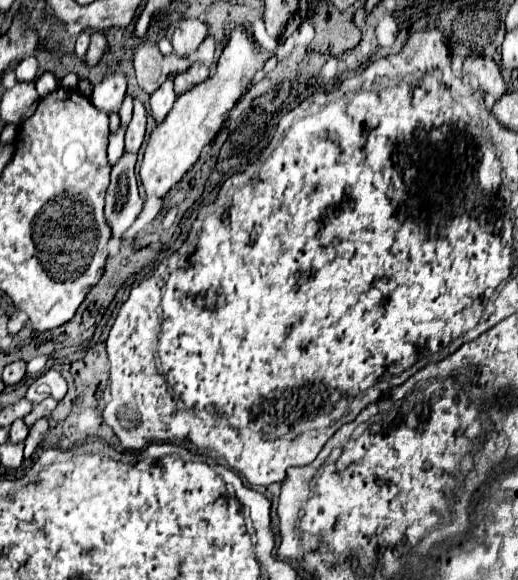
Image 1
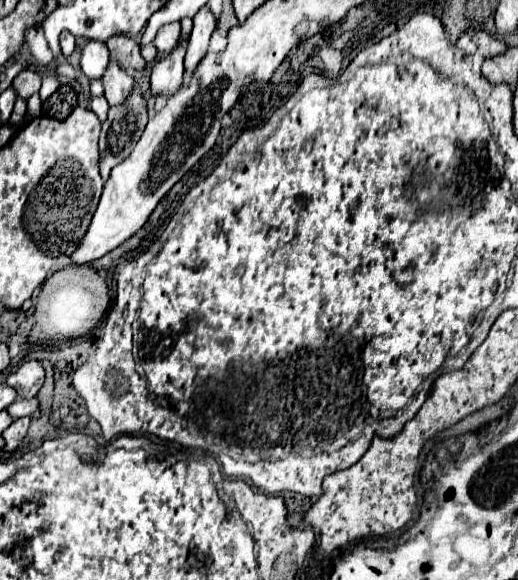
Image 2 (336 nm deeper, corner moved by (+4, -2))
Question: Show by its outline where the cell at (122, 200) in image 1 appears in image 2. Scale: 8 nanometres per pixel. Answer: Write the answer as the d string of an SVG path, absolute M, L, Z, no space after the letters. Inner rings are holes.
M135 90L129 100L109 110L107 122L101 128L101 178L109 180L109 172L119 162L127 160L137 140L147 126L147 106L141 94Z

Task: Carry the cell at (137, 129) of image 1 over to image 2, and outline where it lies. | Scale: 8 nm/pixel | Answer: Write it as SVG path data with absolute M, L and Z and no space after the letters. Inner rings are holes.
M109 62L107 74L103 74L101 81L109 106L119 106L119 102L123 102L123 98L127 98L127 94L135 88L135 80L125 70L115 66L115 62Z

